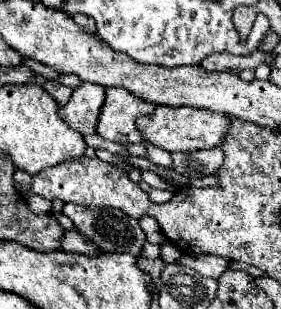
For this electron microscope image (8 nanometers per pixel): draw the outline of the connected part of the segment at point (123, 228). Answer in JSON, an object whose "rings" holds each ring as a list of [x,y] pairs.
{"rings":[[[64,204],[62,210],[78,228],[78,232],[82,232],[84,236],[88,236],[102,252],[128,252],[136,258],[142,258],[142,248],[146,244],[146,234],[140,228],[136,218],[128,218],[128,214],[124,214],[122,210],[112,210],[112,208],[100,208],[100,206],[76,206],[76,204]]]}

